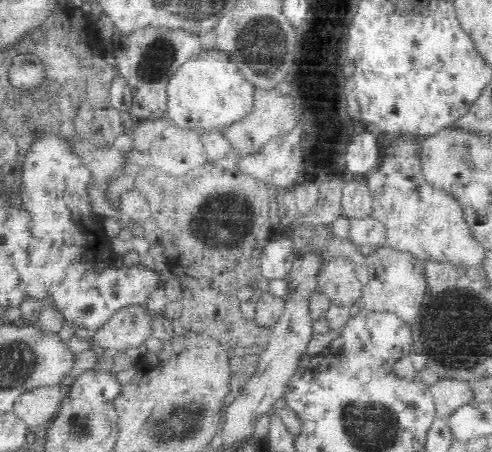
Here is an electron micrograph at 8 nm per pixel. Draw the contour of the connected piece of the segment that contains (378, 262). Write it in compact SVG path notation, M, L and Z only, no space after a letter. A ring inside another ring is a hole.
M380 248L372 256L364 260L360 268L355 268L362 285L362 294L358 308L370 312L394 312L404 322L414 322L420 312L420 302L426 290L424 274L416 266L416 262L402 252L394 252L390 248Z

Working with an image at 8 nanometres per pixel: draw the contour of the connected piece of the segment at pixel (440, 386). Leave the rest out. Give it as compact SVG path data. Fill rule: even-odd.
M437 376L430 389L439 416L454 412L474 398L474 386L470 382L452 380L451 377Z

